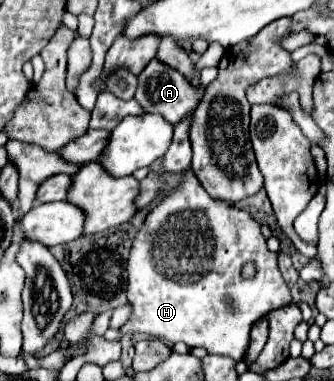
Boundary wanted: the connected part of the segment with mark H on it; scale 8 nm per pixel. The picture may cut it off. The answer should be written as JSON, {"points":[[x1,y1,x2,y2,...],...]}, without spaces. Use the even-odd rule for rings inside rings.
{"points":[[191,167,183,171,181,183,149,211,145,223,133,239,127,273,127,303,131,307,131,315,121,327,121,335,137,331,165,341,183,341,189,347,207,349,209,355,227,355,235,361,245,357,251,327,275,307,291,303,289,287,277,267,277,253,267,249,259,223,247,211,207,195,199,179,195,179],[247,261,257,265,257,275,253,279,241,277,241,267]]}

